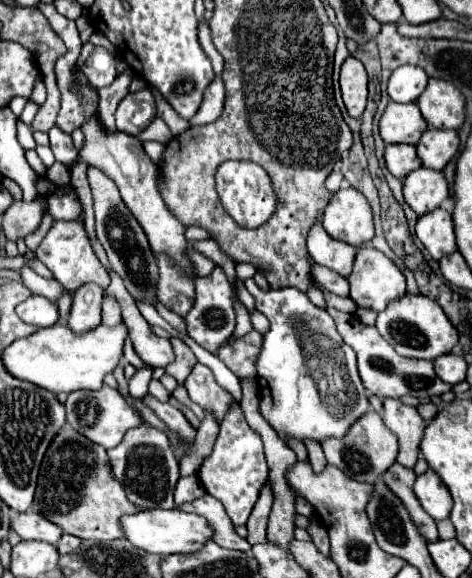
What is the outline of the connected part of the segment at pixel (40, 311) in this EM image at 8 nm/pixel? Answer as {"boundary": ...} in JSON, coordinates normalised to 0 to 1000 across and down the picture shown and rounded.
{"boundary":[[[64,512],[34,529],[34,543],[47,557],[72,561],[81,567],[114,564],[123,554],[123,533],[93,512]]]}

